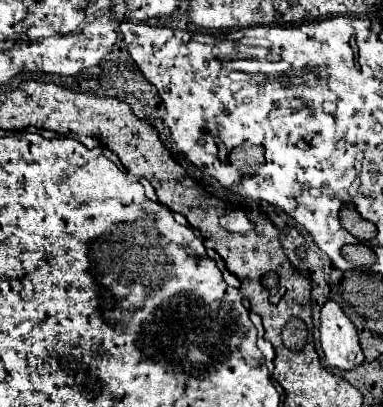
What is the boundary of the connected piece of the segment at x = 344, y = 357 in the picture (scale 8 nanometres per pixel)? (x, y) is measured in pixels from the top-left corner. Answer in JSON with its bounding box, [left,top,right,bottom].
[320,301,364,369]

